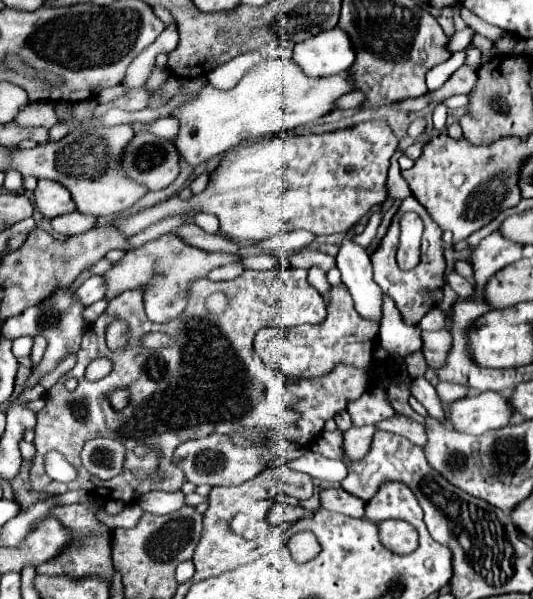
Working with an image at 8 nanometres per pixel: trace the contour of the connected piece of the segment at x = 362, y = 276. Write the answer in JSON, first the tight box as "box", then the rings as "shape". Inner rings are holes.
{"box":[336,228,384,322],"shape":[[[350,228],[342,240],[340,252],[336,256],[336,266],[342,274],[342,284],[350,290],[354,298],[354,306],[364,318],[372,318],[374,322],[382,320],[382,296],[384,292],[372,278],[370,254],[366,248],[354,242],[354,228]]]}

